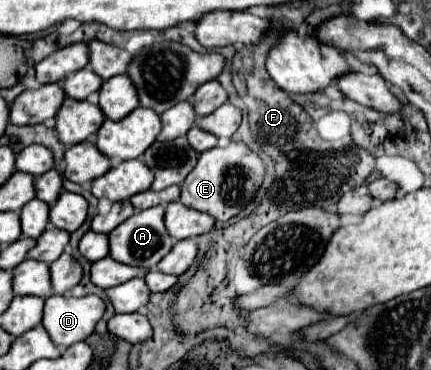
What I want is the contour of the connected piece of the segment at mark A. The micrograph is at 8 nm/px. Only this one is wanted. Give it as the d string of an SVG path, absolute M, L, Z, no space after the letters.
M153 206L153 208L133 214L131 218L127 218L127 222L121 222L115 230L107 234L109 236L109 256L127 266L137 266L137 268L143 266L145 270L153 270L157 262L173 246L173 240L167 234L165 224L163 224L163 214L165 214L163 206Z

